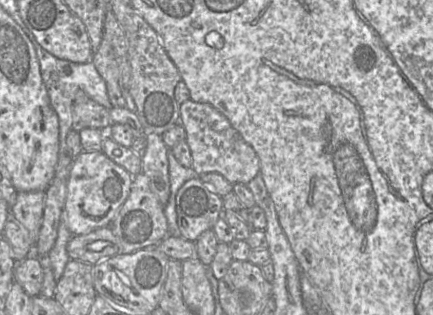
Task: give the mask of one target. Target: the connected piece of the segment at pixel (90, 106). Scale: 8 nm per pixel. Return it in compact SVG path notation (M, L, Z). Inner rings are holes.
M83 90L76 92L72 107L72 128L74 131L84 128L107 131L113 123L107 108L92 100Z

